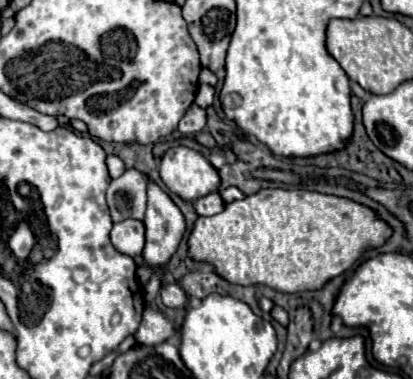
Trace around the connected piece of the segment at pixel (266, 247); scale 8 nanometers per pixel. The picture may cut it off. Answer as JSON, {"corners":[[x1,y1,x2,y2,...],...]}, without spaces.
{"corners":[[262,188,258,190,256,194,252,196,246,196,242,200,234,200,230,204,224,204,224,210,220,214,214,214,214,216,200,216,196,222,194,222,194,228,190,232,190,238,188,238,188,258,192,260,198,260,198,262,208,262,210,266,214,266,216,274,232,284,242,284,242,286,250,286,250,284,264,284,264,286,270,286,278,292,302,292,302,290,318,290,324,286,326,280,346,272,358,258,360,254,368,248,368,246,382,246,388,236,390,236,390,228,376,220,374,218,374,212,348,200,348,198,340,198,340,196,326,196,326,194,320,194,320,192,312,192,312,190,302,190,302,188]]}

